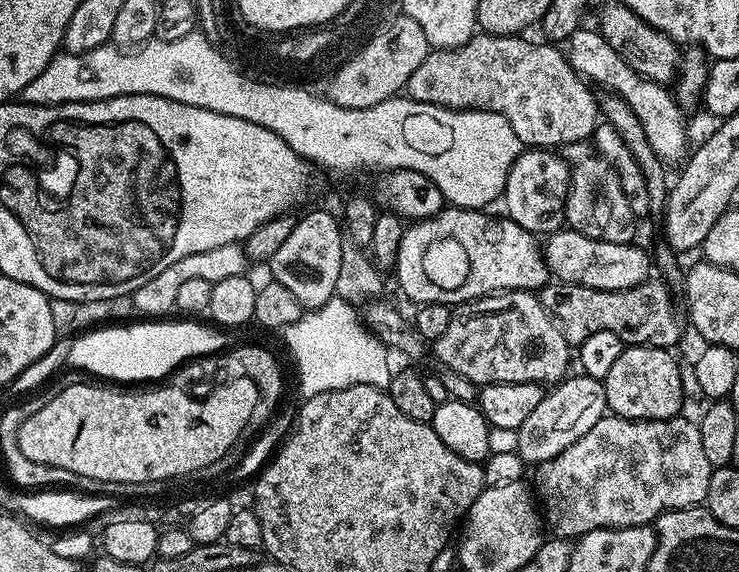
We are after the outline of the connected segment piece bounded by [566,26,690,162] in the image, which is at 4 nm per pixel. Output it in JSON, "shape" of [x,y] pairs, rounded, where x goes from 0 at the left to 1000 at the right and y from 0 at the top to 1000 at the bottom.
{"shape":[[[783,47],[766,72],[766,96],[771,115],[783,133],[794,136],[802,149],[813,147],[827,166],[839,168],[853,185],[853,192],[863,199],[863,213],[869,213],[869,227],[874,227],[874,241],[885,269],[894,280],[919,281],[932,264],[934,250],[931,252],[931,231],[926,226],[922,177],[900,149],[863,129],[863,122],[851,115],[842,94],[836,94],[836,87],[831,87],[831,80],[820,73],[811,52],[805,47]]]}

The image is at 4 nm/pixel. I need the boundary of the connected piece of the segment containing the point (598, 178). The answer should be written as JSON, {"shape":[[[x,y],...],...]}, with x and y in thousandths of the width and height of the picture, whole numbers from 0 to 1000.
{"shape":[[[800,271],[782,281],[774,294],[774,315],[769,320],[769,344],[763,362],[767,397],[809,423],[854,427],[862,418],[859,413],[863,385],[855,376],[853,353],[842,332],[842,318],[834,295],[816,273]]]}

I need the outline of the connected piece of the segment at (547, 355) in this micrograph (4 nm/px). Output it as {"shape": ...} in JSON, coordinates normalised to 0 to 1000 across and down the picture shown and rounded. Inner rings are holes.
{"shape":[[[674,510],[664,517],[651,517],[647,524],[635,524],[631,531],[620,531],[612,538],[612,554],[609,556],[609,570],[604,570],[604,584],[598,584],[598,591],[587,596],[590,608],[590,622],[602,638],[599,640],[608,650],[617,650],[625,661],[631,661],[636,668],[641,668],[645,675],[656,671],[673,671],[674,668],[723,668],[724,671],[735,671],[737,675],[751,673],[754,668],[765,663],[770,656],[769,635],[775,635],[777,615],[771,607],[767,591],[763,589],[762,577],[754,566],[752,558],[743,549],[739,535],[733,535],[729,516],[725,510]]]}

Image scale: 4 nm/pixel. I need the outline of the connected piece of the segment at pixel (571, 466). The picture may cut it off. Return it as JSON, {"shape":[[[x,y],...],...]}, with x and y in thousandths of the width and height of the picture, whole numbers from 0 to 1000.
{"shape":[[[819,724],[777,780],[766,780],[760,794],[729,813],[724,820],[723,853],[740,921],[743,916],[754,939],[783,941],[811,923],[877,920],[899,895],[951,883],[958,871],[965,816],[950,781],[946,740],[926,733],[919,726],[905,734],[848,734]]]}

